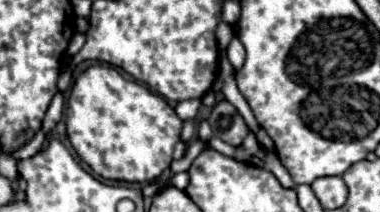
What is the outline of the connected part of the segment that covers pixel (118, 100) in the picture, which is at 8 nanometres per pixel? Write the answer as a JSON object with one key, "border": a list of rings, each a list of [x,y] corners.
{"border":[[[91,66],[81,72],[67,102],[67,136],[77,156],[107,180],[153,182],[171,164],[183,120],[157,94],[135,80],[125,80],[111,66]]]}

